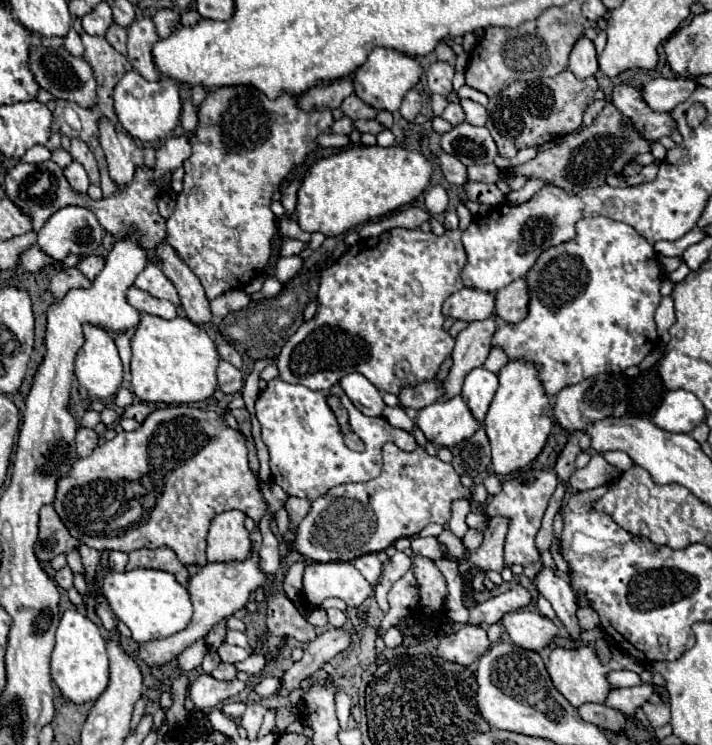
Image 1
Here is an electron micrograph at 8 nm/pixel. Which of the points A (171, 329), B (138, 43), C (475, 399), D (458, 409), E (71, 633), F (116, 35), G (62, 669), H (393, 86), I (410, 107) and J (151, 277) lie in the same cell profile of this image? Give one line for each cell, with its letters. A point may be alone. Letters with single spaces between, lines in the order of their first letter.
A
B
C
D
E G
F
H
I
J

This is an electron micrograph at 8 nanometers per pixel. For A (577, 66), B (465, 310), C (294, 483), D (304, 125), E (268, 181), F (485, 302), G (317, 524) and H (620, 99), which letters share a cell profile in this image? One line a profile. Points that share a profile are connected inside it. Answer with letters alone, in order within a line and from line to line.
A
B F
C
D E
G
H

